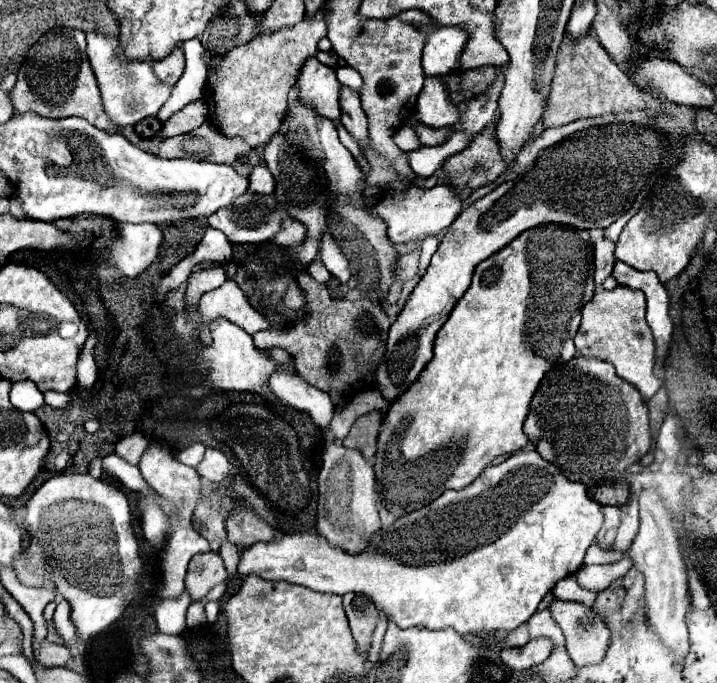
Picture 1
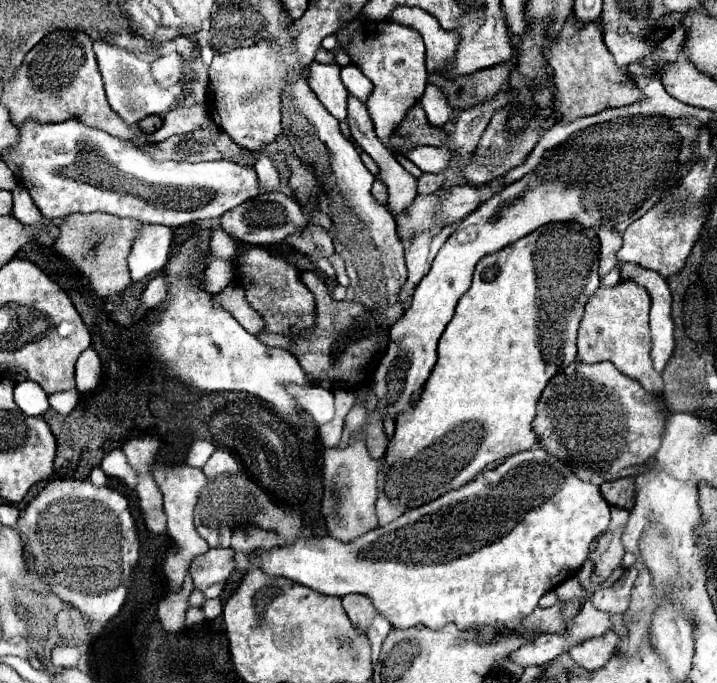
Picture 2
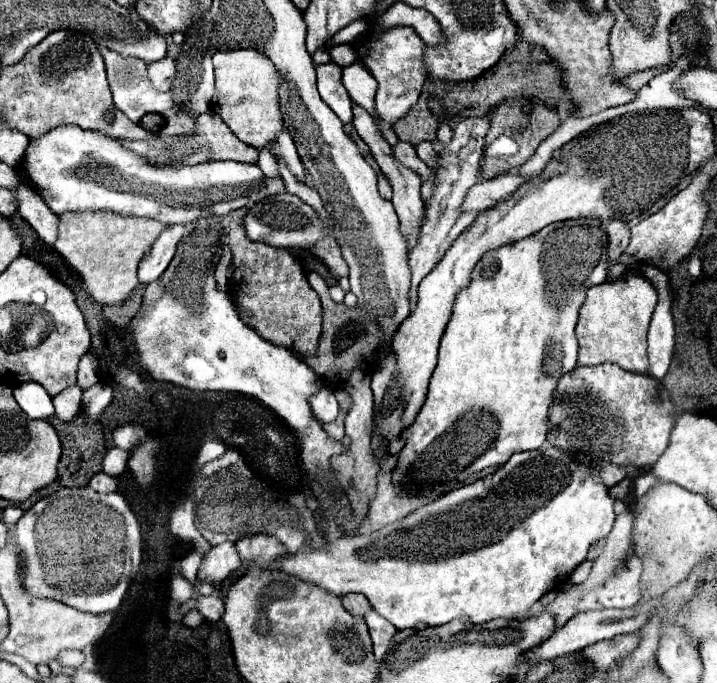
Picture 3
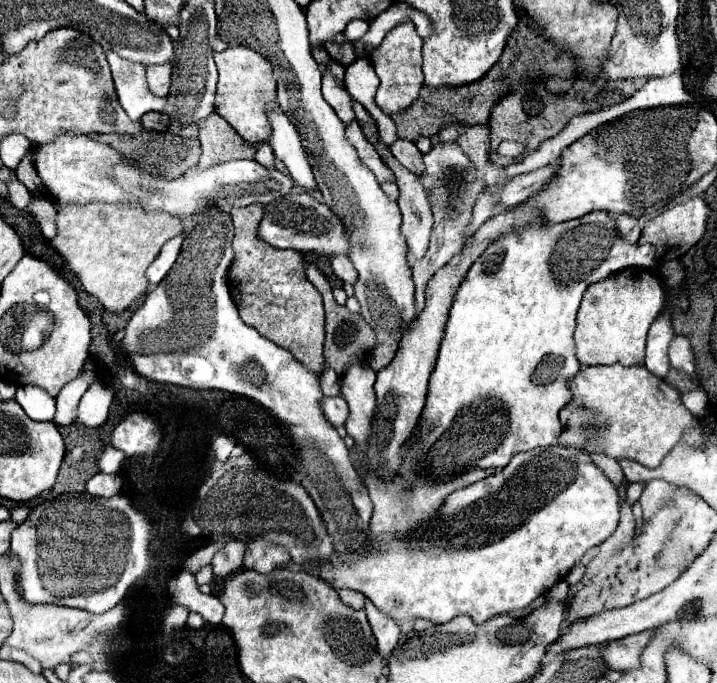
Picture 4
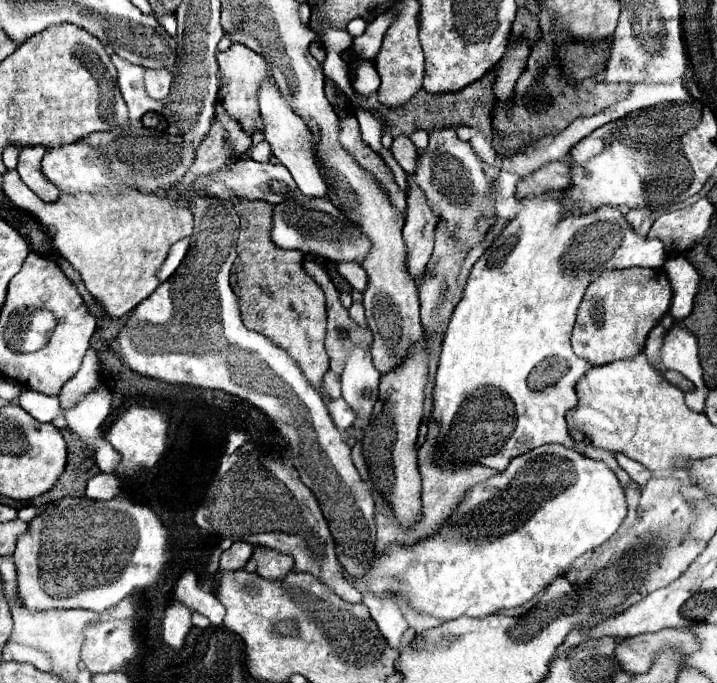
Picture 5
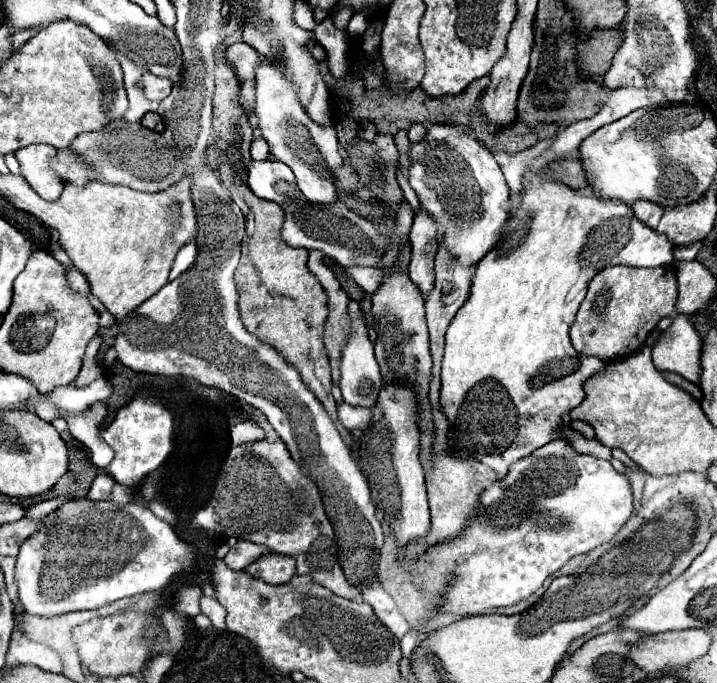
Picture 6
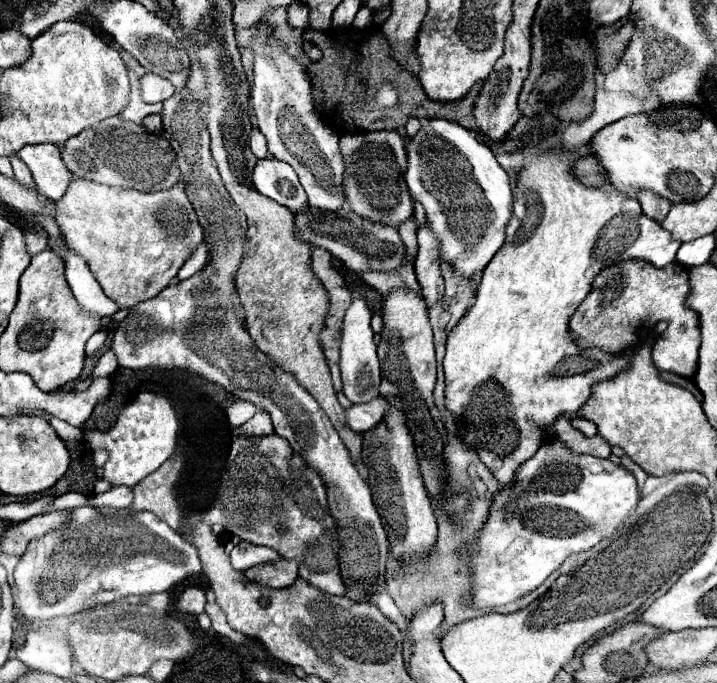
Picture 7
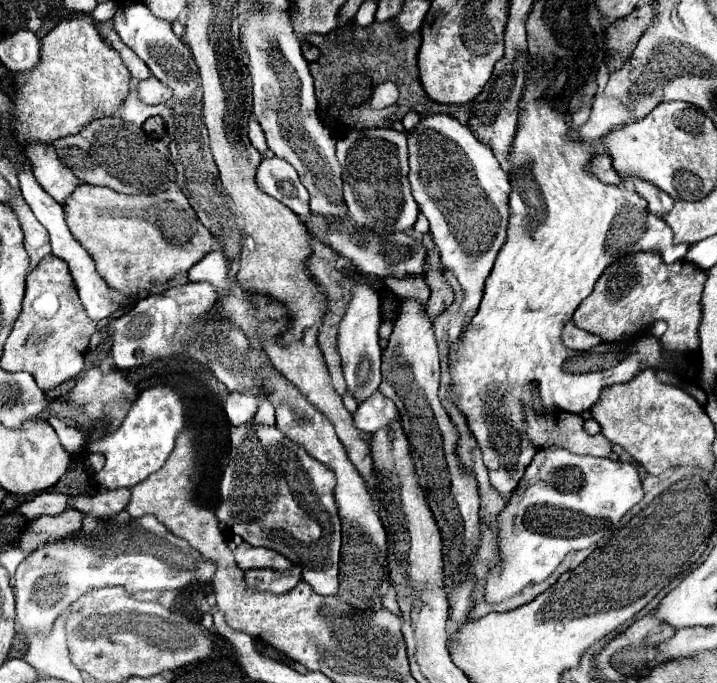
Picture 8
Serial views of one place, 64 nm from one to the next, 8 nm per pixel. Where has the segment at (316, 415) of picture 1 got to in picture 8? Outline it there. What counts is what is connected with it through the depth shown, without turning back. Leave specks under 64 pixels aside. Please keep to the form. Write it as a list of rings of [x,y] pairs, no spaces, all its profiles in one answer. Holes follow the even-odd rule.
[[[374,392],[368,400],[360,402],[354,414],[356,428],[364,432],[376,432],[398,420],[400,420],[400,412],[396,410],[396,404],[380,392]]]

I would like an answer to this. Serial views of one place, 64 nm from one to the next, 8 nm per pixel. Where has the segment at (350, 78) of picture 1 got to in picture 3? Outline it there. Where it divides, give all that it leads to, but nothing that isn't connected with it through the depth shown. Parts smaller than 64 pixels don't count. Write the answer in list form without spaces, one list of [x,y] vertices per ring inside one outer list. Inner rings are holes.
[[[354,62],[342,70],[342,82],[350,94],[350,98],[366,108],[374,120],[376,120],[376,108],[374,108],[374,94],[378,88],[376,78],[368,72],[368,68],[362,62]]]

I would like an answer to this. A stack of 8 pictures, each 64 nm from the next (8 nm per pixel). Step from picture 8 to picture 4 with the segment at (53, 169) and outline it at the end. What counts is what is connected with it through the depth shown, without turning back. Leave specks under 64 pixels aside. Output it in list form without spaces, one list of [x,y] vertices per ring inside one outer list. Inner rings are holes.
[[[28,150],[28,154],[22,158],[22,162],[18,164],[16,170],[20,170],[20,182],[36,196],[44,196],[44,184],[40,184],[40,178],[36,176],[36,168],[34,168],[34,160],[36,154],[34,150]]]

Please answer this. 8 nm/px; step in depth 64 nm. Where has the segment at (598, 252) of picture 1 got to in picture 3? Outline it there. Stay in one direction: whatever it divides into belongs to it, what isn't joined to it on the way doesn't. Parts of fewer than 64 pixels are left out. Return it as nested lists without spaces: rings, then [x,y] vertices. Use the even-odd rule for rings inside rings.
[[[612,220],[606,232],[610,236],[610,260],[616,260],[630,244],[630,226],[624,220]]]

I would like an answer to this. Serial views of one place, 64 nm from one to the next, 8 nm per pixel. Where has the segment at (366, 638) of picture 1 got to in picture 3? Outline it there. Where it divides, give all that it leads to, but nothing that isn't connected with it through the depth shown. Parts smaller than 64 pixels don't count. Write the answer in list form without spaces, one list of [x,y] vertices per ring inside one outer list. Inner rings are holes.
[[[344,594],[342,604],[350,614],[366,614],[370,604],[362,594]]]

